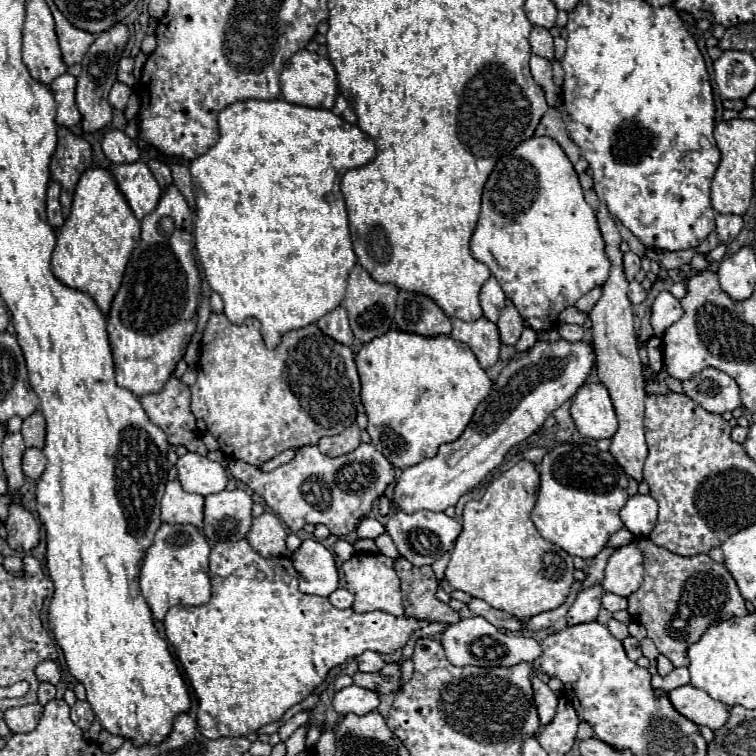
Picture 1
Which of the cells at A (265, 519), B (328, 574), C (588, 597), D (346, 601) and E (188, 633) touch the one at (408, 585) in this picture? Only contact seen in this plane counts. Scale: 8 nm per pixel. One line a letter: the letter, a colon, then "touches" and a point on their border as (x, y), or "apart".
A: apart
B: apart
C: apart
D: apart
E: touches (417, 617)

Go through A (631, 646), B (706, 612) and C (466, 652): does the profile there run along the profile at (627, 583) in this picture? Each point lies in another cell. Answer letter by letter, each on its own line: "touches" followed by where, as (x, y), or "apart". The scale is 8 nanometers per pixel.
A: apart
B: touches (642, 567)
C: apart

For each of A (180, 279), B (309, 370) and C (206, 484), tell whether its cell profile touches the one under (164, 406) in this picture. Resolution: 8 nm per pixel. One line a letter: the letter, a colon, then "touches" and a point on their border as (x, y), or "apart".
A: touches (158, 390)
B: touches (190, 404)
C: touches (197, 452)

